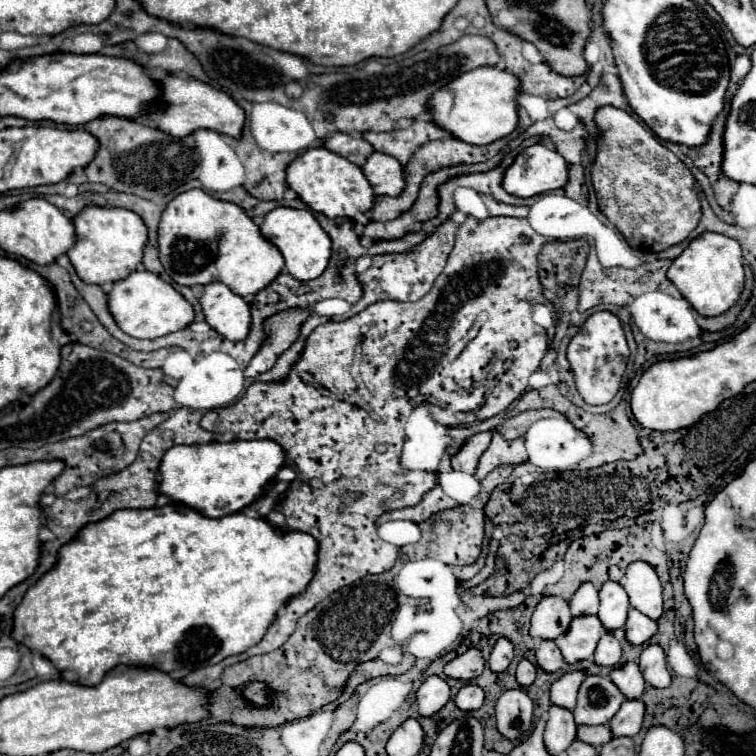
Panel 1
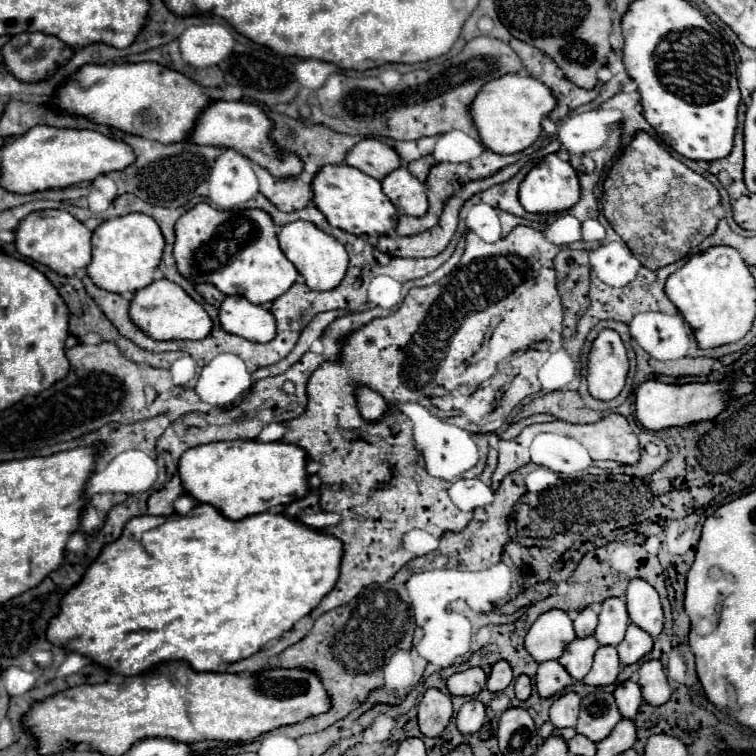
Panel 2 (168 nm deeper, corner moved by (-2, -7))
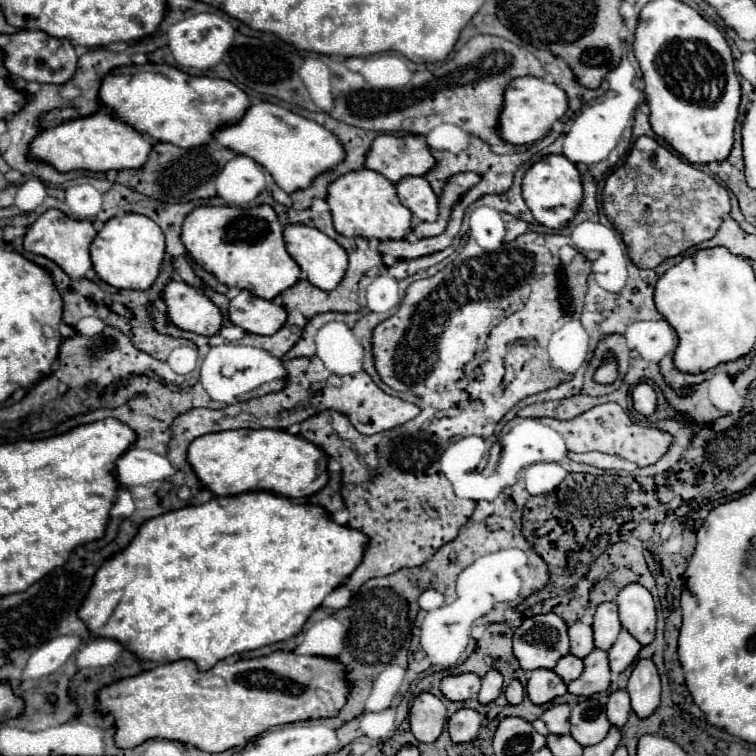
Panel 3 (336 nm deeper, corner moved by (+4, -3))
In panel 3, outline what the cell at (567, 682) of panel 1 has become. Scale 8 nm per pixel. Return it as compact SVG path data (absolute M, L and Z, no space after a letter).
M554 704L540 716L550 734L568 734L570 732L570 706L568 704Z

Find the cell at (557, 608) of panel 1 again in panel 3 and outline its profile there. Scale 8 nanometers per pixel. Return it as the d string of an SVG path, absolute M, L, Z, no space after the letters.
M552 612L526 618L514 632L514 656L520 666L524 670L552 670L556 662L570 652L566 628L566 622Z

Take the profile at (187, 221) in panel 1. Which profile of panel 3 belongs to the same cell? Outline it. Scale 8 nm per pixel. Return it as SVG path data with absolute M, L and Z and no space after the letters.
M196 206L182 224L182 244L186 244L186 252L190 254L190 258L200 268L214 274L218 282L226 284L228 288L248 290L250 294L264 300L274 300L300 278L300 266L286 252L282 240L282 224L270 206Z

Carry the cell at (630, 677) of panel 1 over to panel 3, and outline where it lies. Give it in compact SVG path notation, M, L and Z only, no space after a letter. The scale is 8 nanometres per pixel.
M616 690L608 696L608 704L606 704L606 714L608 714L608 720L610 724L622 728L624 722L628 720L628 714L630 714L630 696L628 696L628 690Z

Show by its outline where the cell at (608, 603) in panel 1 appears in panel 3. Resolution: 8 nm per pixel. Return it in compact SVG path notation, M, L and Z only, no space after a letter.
M602 602L596 608L594 614L594 646L602 650L610 650L610 646L616 642L622 624L618 620L618 606L616 602Z

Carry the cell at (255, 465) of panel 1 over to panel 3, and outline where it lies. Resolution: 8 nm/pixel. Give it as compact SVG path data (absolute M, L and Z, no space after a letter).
M226 430L200 436L188 448L188 464L204 488L216 496L272 492L300 500L316 494L328 480L324 452L302 436L284 430Z

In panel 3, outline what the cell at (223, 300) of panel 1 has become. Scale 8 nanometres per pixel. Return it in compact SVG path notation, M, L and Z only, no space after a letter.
M242 290L230 300L228 318L234 326L250 334L274 334L286 322L286 310L270 300L262 300Z

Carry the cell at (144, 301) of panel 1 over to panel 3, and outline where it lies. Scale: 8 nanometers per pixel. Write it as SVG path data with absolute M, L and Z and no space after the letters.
M168 282L162 290L168 322L180 330L202 336L214 336L220 330L220 310L192 286L184 282Z

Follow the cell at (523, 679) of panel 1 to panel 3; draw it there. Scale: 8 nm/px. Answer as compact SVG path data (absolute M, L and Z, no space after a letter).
M512 680L508 686L506 686L506 700L510 704L520 704L524 698L524 686L520 684L520 680Z

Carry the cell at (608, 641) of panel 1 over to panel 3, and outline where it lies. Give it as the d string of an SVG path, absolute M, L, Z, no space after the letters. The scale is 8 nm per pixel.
M594 648L590 656L584 658L584 672L580 678L568 684L570 694L578 696L592 696L602 692L610 686L610 666L608 666L608 652Z

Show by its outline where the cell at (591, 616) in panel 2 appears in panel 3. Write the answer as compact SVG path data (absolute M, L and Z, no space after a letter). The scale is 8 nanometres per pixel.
M574 622L568 628L570 636L570 652L578 658L586 658L594 650L594 638L592 638L592 626L584 622Z

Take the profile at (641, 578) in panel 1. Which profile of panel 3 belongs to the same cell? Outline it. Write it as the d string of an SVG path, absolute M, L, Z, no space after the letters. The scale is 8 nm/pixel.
M628 584L616 598L622 628L626 628L642 646L654 640L656 608L652 594L640 584Z

